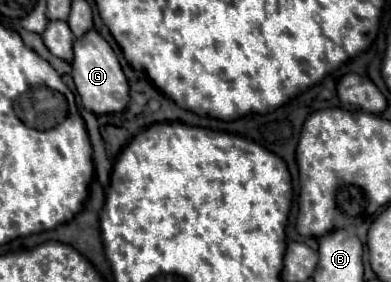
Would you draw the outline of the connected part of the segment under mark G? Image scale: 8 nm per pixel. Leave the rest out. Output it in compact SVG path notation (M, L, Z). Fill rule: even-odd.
M85 33L83 37L75 39L73 43L75 57L73 57L73 81L77 87L77 93L81 95L81 103L85 109L105 115L105 113L121 113L127 107L129 101L129 85L121 71L121 65L117 61L115 51L111 45L97 33Z

